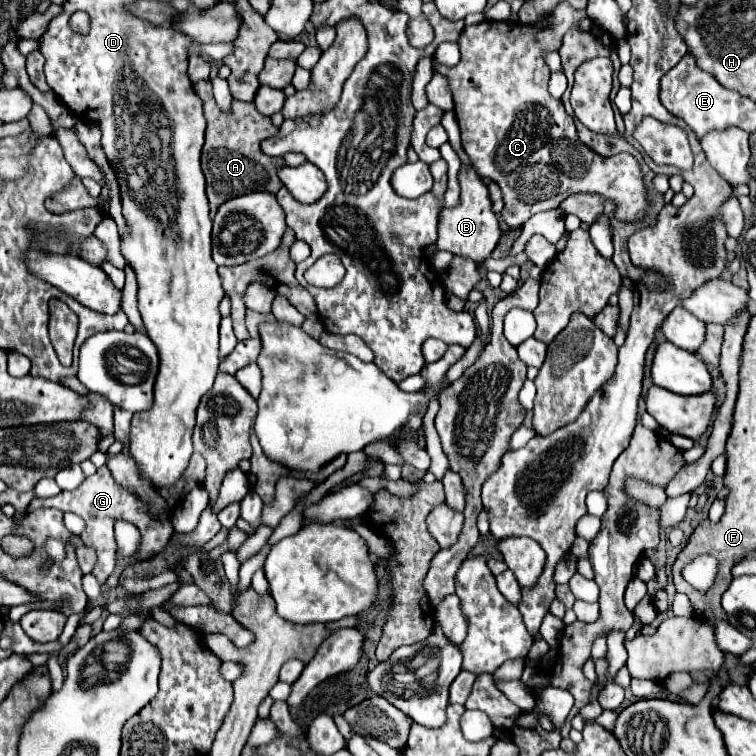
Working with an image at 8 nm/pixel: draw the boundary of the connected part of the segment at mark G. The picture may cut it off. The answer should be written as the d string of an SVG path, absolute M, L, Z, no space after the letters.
M107 466L97 468L97 472L93 476L87 476L85 482L73 492L61 492L53 498L35 498L31 502L31 508L47 508L47 506L55 506L61 512L73 512L85 520L85 530L81 534L81 540L85 546L91 546L97 552L97 566L94 567L92 574L99 584L103 584L115 568L115 538L113 538L115 520L123 518L127 522L133 522L145 536L145 550L147 550L147 524L157 524L157 518L149 514L149 506L139 496L115 484Z

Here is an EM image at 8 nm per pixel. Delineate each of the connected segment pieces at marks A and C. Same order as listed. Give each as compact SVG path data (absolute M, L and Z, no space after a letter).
M199 80L193 86L195 86L195 92L199 94L199 98L203 100L205 118L207 118L201 166L203 166L203 174L207 180L207 198L209 198L209 206L211 206L211 216L229 198L249 194L249 192L275 194L283 186L277 172L285 166L285 160L281 157L263 154L259 148L261 138L265 140L277 132L277 128L271 124L271 118L261 116L255 110L255 104L237 102L237 100L231 102L231 112L227 114L215 104L209 80Z
M559 2L553 12L537 26L525 26L517 22L491 22L485 20L477 26L467 26L459 38L461 62L453 68L433 64L437 72L449 78L453 100L455 100L455 118L461 128L463 150L469 154L479 176L487 176L497 182L503 190L505 208L501 218L511 228L521 228L533 214L555 210L559 204L577 192L599 194L615 202L615 218L621 222L641 222L649 210L647 188L643 182L641 164L631 154L615 154L603 158L589 150L577 138L577 128L573 118L563 110L561 100L553 98L547 92L549 66L545 62L545 52L559 50L563 44L565 32L585 18L585 10L577 10L567 2Z

